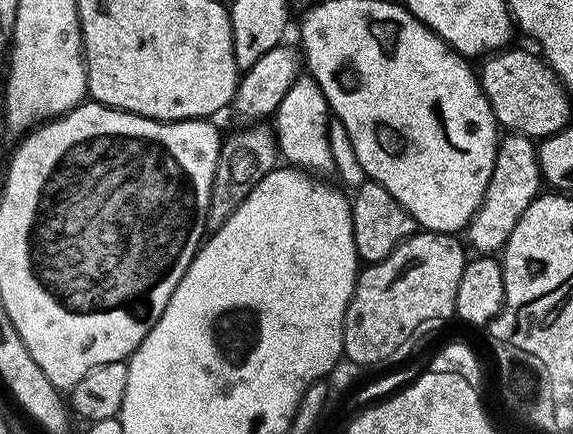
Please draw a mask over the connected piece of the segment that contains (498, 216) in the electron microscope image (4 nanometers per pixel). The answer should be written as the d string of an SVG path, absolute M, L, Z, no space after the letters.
M504 133L499 140L499 153L496 154L495 164L491 168L491 179L483 202L479 211L467 223L466 245L483 256L498 255L509 240L517 220L525 212L525 208L529 208L529 204L533 204L533 200L539 197L544 186L543 176L539 172L536 143L524 134Z

